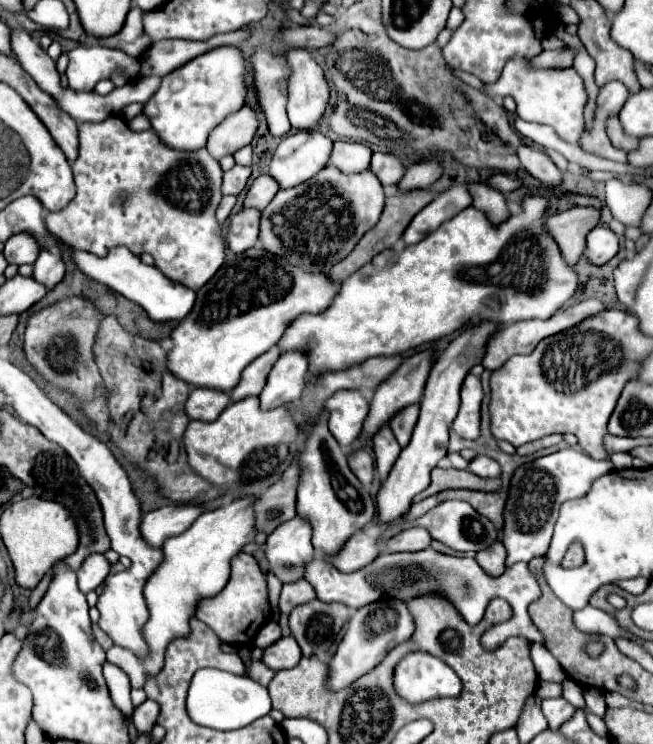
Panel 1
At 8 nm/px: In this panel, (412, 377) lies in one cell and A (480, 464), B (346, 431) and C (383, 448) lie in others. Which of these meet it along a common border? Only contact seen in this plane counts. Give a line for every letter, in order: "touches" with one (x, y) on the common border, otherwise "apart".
A: apart
B: touches (364, 421)
C: touches (377, 430)

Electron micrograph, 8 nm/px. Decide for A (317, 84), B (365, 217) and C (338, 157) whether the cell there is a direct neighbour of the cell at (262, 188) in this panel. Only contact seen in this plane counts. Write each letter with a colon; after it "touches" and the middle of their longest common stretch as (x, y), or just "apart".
A: apart
B: touches (270, 201)
C: apart

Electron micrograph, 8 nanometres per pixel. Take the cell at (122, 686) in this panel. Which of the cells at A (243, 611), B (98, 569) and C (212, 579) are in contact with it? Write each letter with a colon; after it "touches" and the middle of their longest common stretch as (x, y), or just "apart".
A: apart
B: apart
C: touches (123, 671)

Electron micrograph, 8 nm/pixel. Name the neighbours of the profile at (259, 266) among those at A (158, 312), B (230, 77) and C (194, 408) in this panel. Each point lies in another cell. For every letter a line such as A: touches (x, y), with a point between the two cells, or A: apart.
A: touches (190, 309)
B: apart
C: touches (210, 389)

